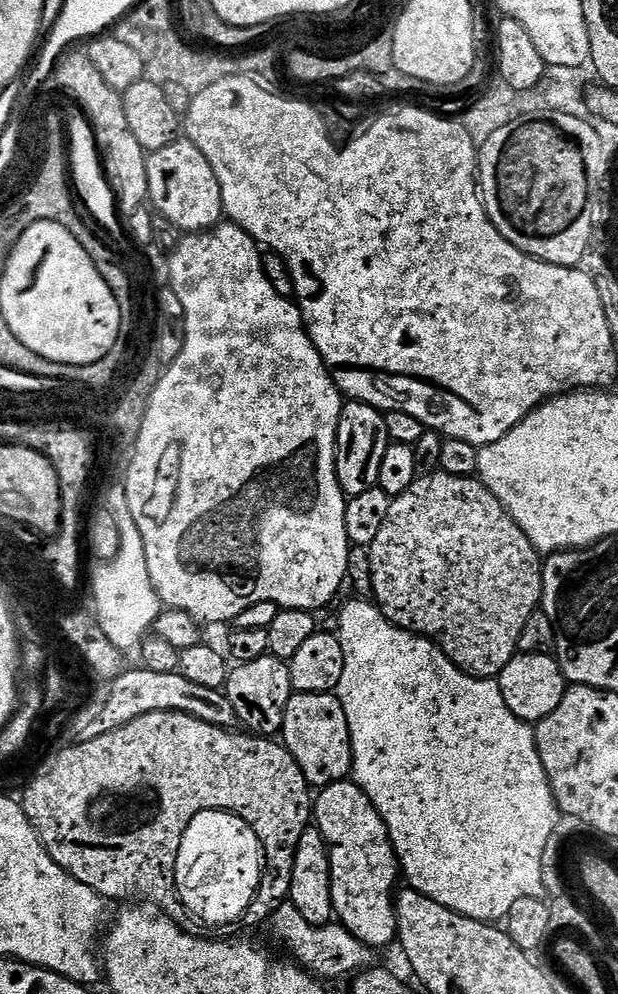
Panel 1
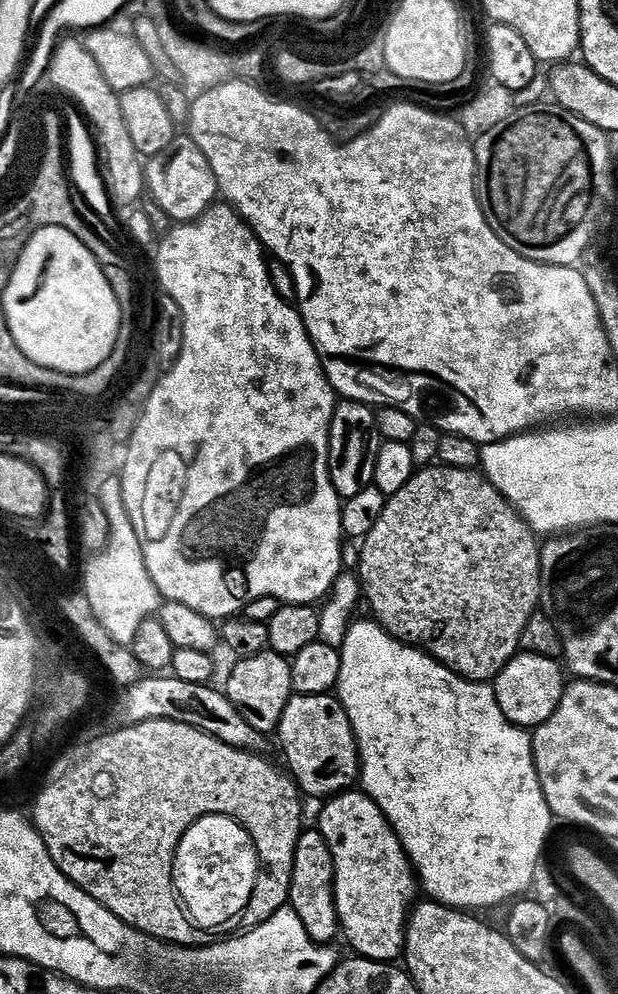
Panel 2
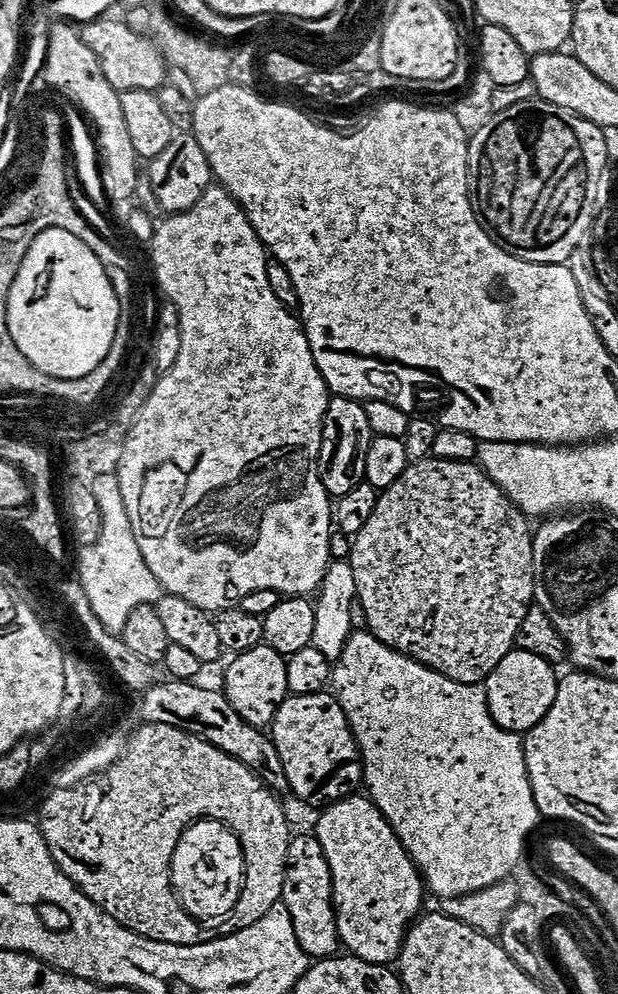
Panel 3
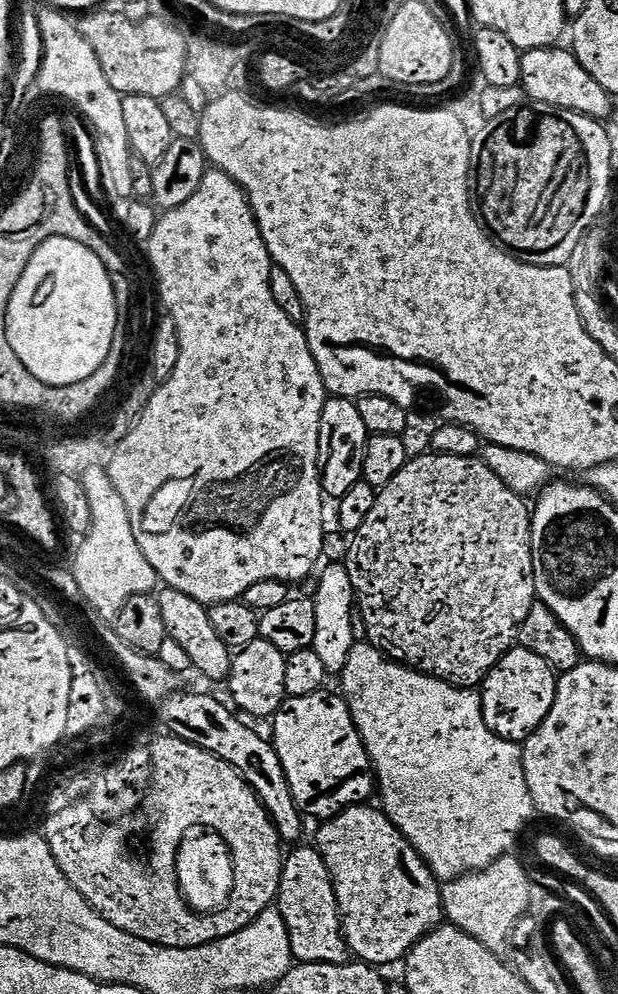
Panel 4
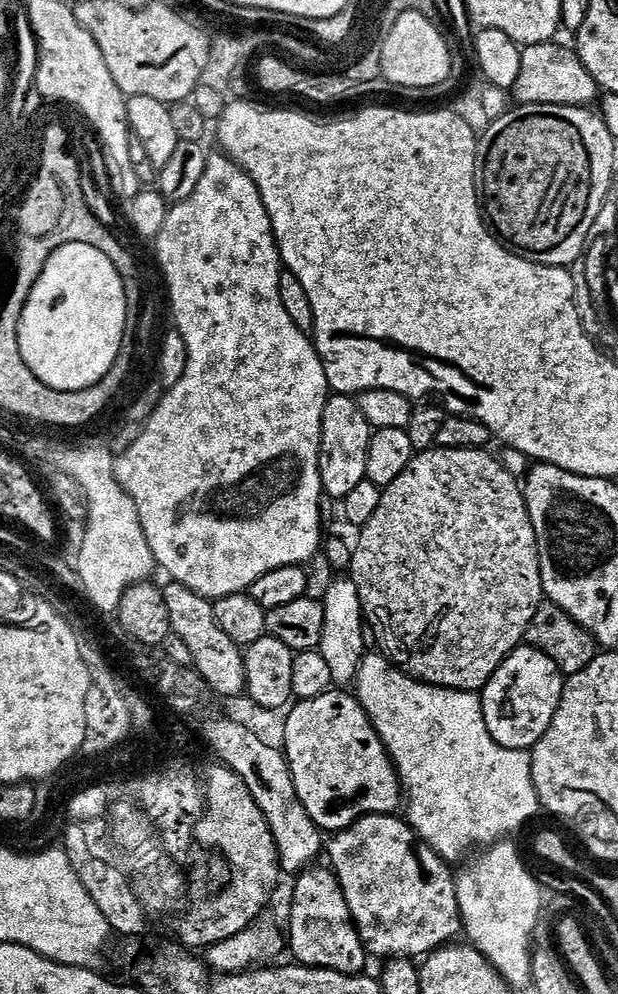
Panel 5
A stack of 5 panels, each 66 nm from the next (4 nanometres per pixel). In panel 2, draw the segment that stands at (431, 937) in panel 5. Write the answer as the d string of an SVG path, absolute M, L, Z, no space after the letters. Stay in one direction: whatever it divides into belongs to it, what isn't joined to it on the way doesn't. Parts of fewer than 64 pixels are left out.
M341 791L327 801L320 812L318 830L328 844L332 855L332 898L336 901L336 918L339 931L348 939L357 957L365 960L395 961L405 947L406 908L408 891L414 888L414 872L404 854L404 848L396 839L396 833L388 825L388 819L380 807L364 795L363 791Z

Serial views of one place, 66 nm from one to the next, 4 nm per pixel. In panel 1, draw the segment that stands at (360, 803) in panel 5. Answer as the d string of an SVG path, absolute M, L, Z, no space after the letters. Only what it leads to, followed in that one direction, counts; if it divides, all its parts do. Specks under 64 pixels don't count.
M293 693L283 712L280 740L291 753L309 787L321 788L347 777L351 767L349 726L345 711L335 693Z

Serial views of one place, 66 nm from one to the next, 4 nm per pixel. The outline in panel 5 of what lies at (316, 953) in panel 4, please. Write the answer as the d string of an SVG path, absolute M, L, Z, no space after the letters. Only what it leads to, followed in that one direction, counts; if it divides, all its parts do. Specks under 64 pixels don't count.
M309 867L295 877L293 888L292 915L286 923L286 944L292 947L295 963L305 968L325 968L334 970L350 976L361 975L365 971L364 963L370 960L367 952L364 951L364 944L352 920L350 910L346 906L346 898L340 889L340 883L331 867L316 868Z

